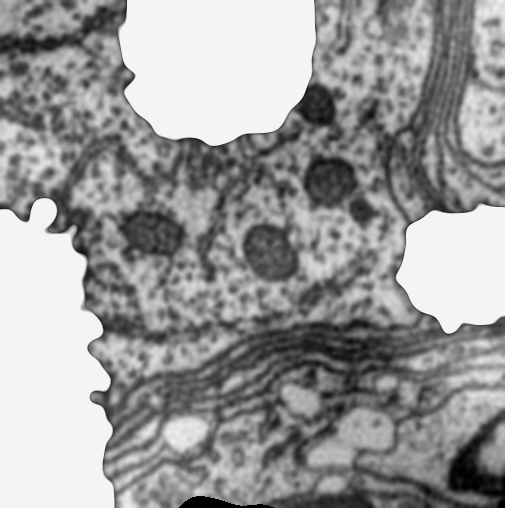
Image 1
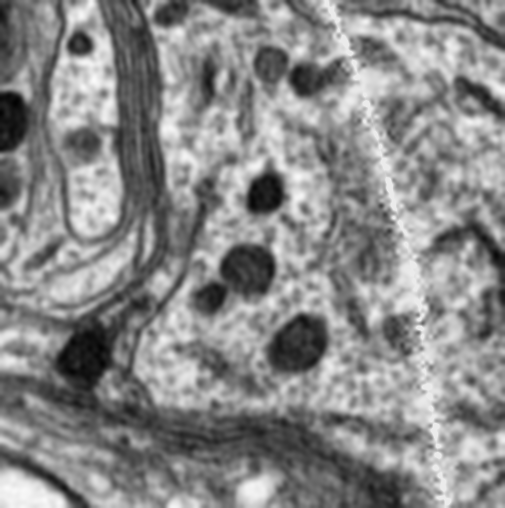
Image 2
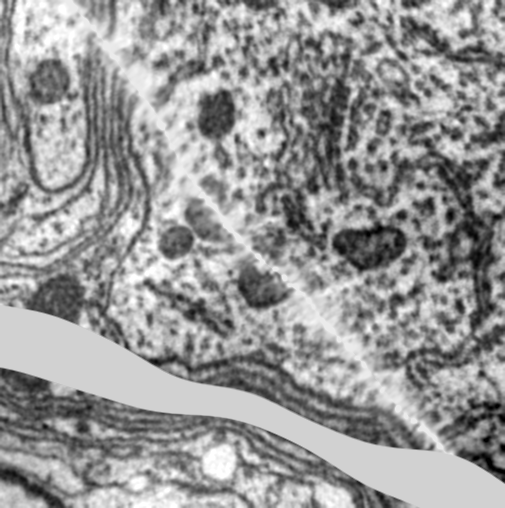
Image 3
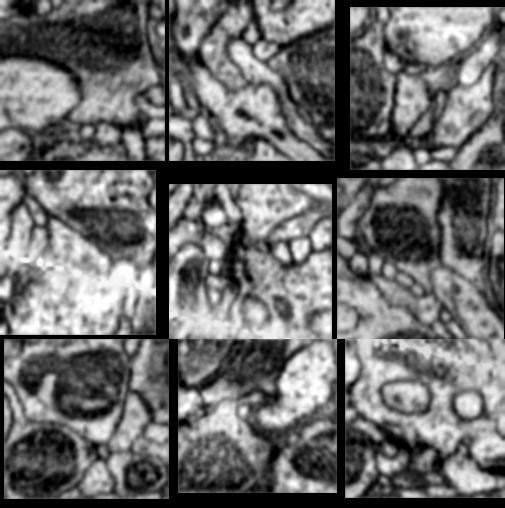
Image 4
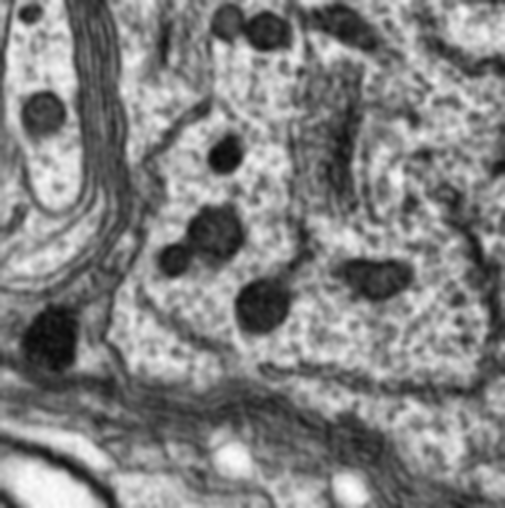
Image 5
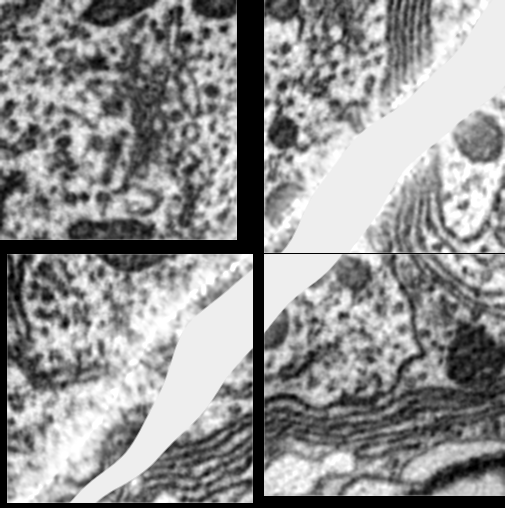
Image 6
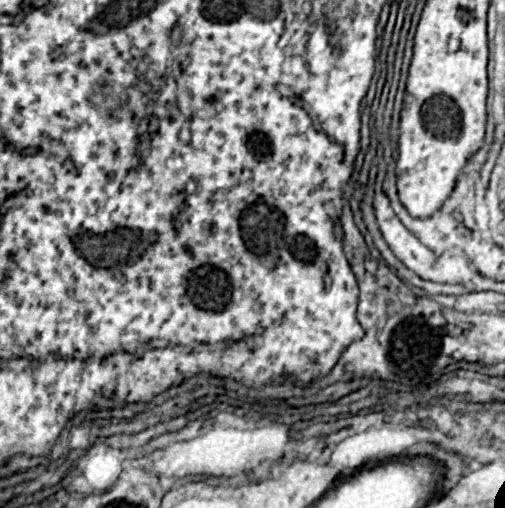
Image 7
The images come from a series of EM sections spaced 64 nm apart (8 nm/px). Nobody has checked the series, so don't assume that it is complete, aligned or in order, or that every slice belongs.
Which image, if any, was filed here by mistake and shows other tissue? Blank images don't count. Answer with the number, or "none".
4

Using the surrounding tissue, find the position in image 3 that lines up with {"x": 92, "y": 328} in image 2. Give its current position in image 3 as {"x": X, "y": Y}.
{"x": 65, "y": 271}

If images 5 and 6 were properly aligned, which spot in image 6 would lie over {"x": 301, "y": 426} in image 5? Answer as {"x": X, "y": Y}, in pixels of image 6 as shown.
{"x": 214, "y": 442}

